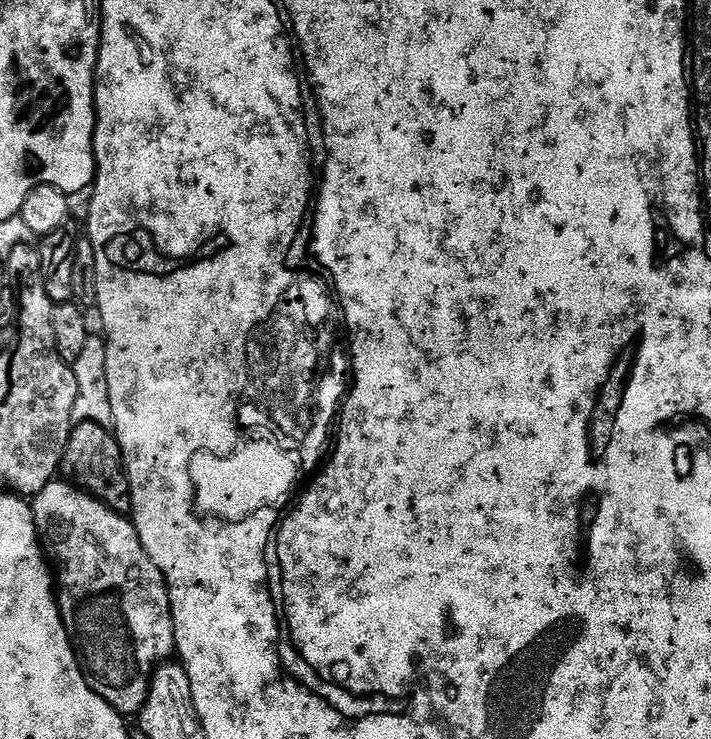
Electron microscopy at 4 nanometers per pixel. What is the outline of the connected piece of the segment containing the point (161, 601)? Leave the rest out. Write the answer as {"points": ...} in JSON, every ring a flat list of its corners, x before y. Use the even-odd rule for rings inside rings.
{"points":[[57,478,36,495,31,505,36,535,47,559,54,565,60,617,84,671,84,680,115,712,125,718,135,717,148,697,152,673,176,651,168,583,158,566,154,566,150,554,146,554,131,519,119,516,90,493]]}

